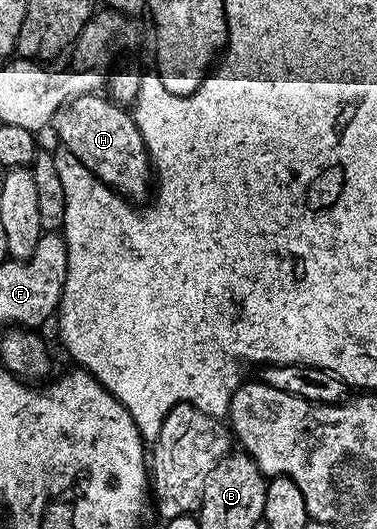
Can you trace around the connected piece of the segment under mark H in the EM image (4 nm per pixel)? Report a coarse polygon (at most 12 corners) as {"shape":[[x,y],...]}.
{"shape":[[103,94],[51,119],[58,143],[132,202],[153,188],[134,115]]}

